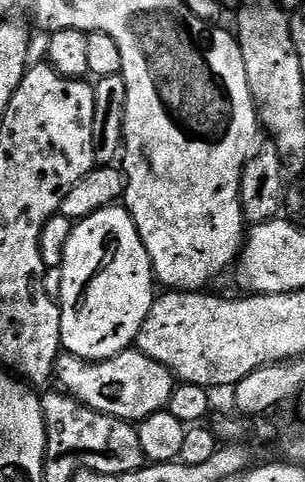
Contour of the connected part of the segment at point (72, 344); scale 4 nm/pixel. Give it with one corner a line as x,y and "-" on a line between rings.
116,203
83,218
82,221
74,222
71,226
69,243
65,243
63,264
57,276
59,276
57,304
61,319
61,339
66,352
90,363
116,357
135,345
137,335
141,331
141,323
145,323
145,315
149,315
149,307
153,307
155,302
157,282
149,259
149,251
145,251
145,243
141,243
141,235
127,208

